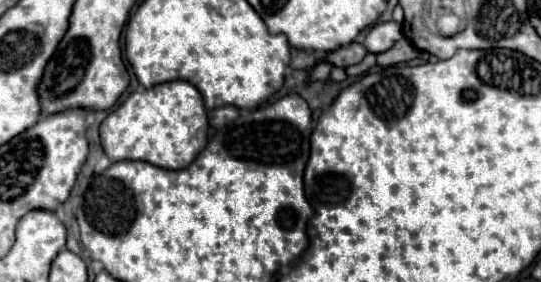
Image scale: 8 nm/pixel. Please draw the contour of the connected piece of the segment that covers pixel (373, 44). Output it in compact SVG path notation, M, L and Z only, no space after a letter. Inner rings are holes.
M387 21L387 23L377 23L371 27L371 31L365 37L365 49L369 53L381 53L391 49L393 43L397 43L399 39L403 39L403 31L401 25L395 21Z

